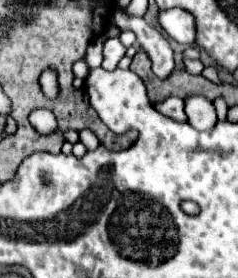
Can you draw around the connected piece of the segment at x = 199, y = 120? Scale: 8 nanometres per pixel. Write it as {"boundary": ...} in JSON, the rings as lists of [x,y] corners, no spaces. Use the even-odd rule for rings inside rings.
{"boundary":[[[192,95],[184,99],[184,107],[186,107],[186,115],[188,115],[188,123],[198,129],[198,131],[208,131],[210,127],[216,125],[218,117],[216,117],[216,109],[212,105],[210,99],[202,97],[202,95]]]}

